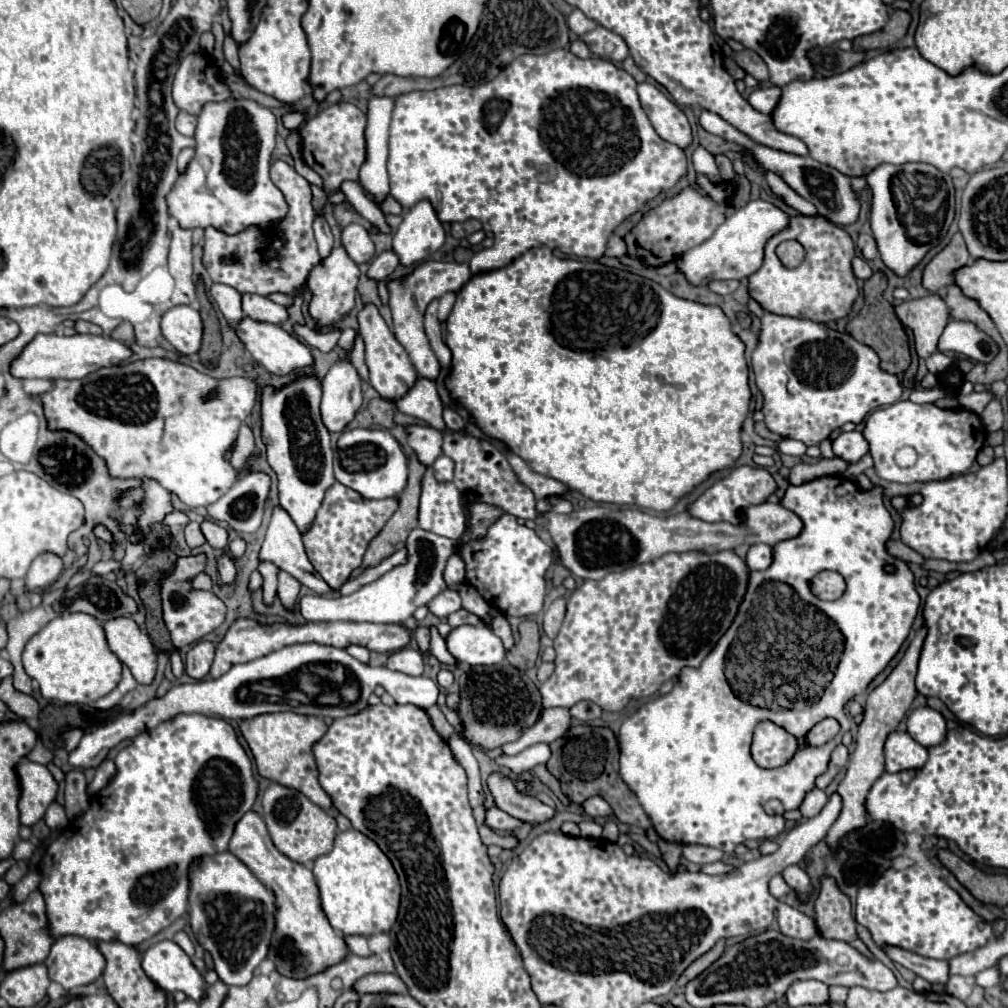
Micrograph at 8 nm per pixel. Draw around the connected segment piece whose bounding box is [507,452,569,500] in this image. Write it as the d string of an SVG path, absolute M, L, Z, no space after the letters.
M507 452L507 460L509 460L509 464L513 466L513 470L515 470L515 474L519 476L519 480L533 490L533 494L535 494L537 500L541 500L541 498L551 498L551 496L567 496L567 494L569 494L569 488L567 488L563 482L533 472L533 470L527 466L527 462L525 462L523 458L519 458L517 454Z

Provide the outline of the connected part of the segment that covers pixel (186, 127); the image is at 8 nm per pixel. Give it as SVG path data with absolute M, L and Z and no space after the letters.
M179 112L175 126L177 126L177 130L179 130L183 136L193 136L193 134L195 134L195 126L197 126L197 116L187 114L187 112Z

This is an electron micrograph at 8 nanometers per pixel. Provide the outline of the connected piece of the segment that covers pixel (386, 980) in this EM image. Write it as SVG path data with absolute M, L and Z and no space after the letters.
M369 974L355 982L353 986L359 994L375 994L375 992L387 992L387 994L405 994L407 986L397 974Z

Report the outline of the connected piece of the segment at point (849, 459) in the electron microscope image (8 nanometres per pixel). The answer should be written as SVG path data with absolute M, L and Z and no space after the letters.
M853 430L847 434L839 434L839 438L833 440L833 452L847 464L855 464L869 452L869 444L861 432Z

